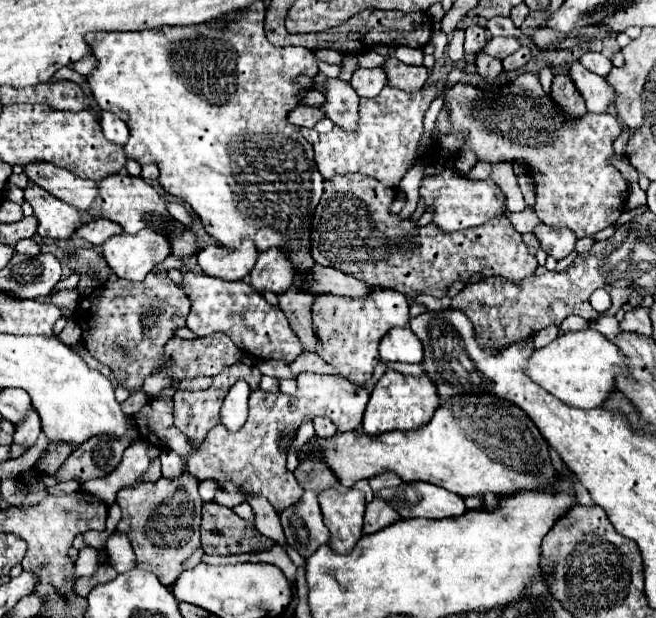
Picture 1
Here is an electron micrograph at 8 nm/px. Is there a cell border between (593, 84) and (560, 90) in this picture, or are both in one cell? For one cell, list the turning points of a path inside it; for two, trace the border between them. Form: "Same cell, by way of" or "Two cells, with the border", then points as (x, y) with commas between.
Two cells, with the border (567, 72), (569, 74), (569, 77), (573, 80), (573, 83), (575, 83), (577, 91), (581, 92), (582, 98), (585, 100), (586, 103), (587, 112)

